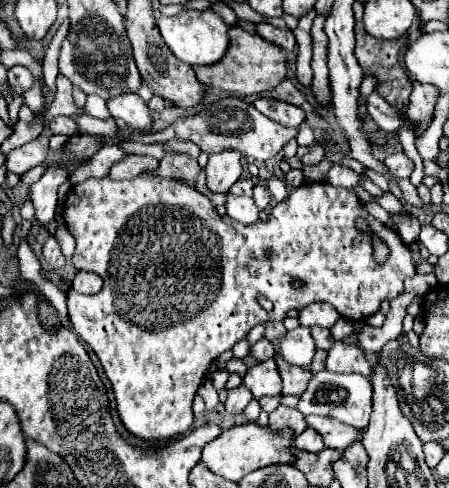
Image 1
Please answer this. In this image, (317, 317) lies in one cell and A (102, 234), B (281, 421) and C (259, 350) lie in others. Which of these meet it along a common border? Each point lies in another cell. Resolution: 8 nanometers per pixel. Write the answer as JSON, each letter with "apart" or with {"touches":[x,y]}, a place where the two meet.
{"A":{"touches":[323,301]},"B":"apart","C":"apart"}

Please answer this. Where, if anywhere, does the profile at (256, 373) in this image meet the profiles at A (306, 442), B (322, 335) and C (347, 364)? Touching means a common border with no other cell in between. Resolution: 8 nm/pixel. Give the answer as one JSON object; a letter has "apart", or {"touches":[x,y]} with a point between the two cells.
{"A":"apart","B":"apart","C":"apart"}

